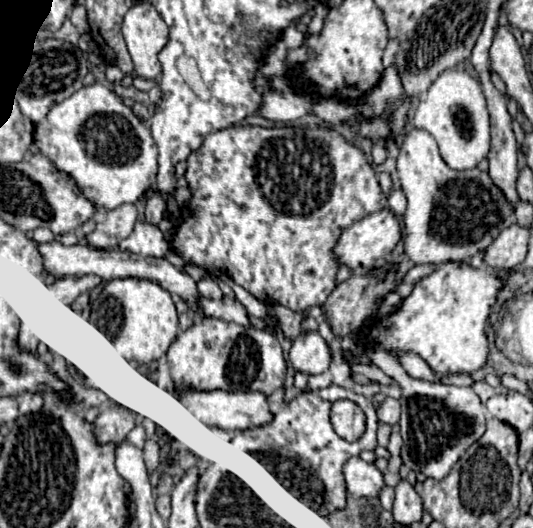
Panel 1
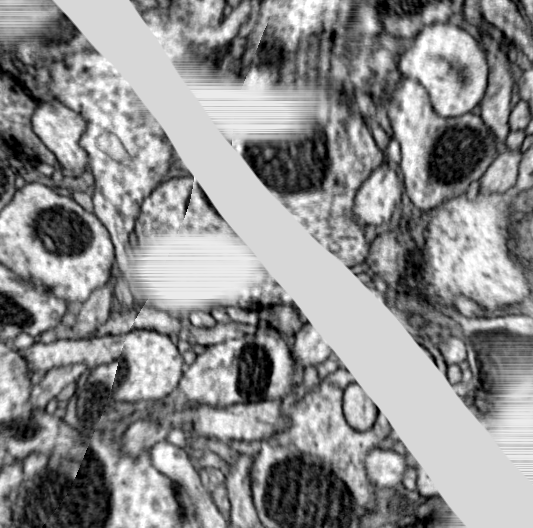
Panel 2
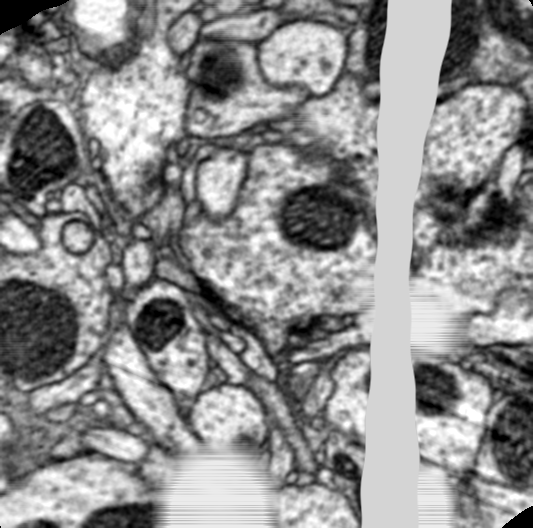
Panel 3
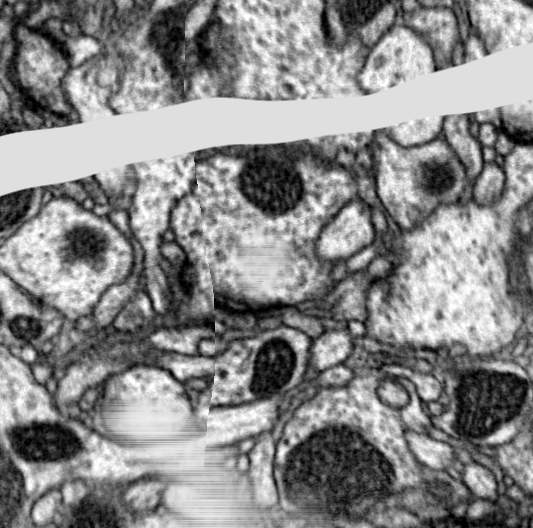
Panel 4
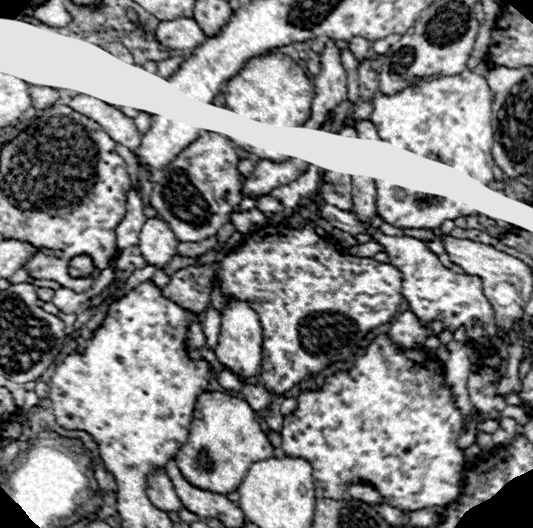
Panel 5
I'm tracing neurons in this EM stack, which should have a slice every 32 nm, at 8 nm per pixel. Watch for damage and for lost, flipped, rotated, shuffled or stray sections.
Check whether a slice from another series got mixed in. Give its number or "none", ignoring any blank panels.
none

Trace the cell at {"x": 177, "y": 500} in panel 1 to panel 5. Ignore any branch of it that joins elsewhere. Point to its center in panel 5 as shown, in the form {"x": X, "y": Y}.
{"x": 121, "y": 128}

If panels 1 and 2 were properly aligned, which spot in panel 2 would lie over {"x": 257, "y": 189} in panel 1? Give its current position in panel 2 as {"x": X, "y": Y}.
{"x": 208, "y": 209}

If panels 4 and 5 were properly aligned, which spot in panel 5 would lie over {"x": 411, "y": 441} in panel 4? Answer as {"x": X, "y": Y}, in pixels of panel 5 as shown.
{"x": 31, "y": 246}

